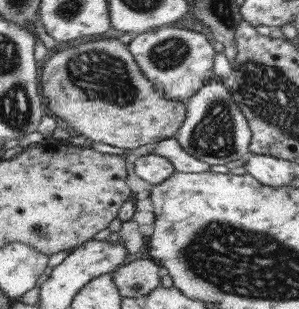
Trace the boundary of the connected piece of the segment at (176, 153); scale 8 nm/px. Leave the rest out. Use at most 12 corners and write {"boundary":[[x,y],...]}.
{"boundary":[[176,137],[162,140],[153,154],[166,156],[177,171],[207,172],[211,165],[189,154]]}

